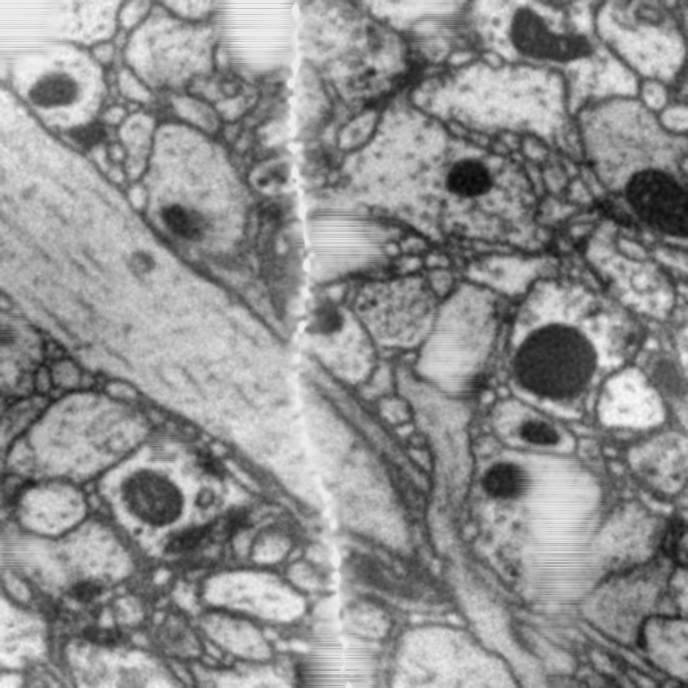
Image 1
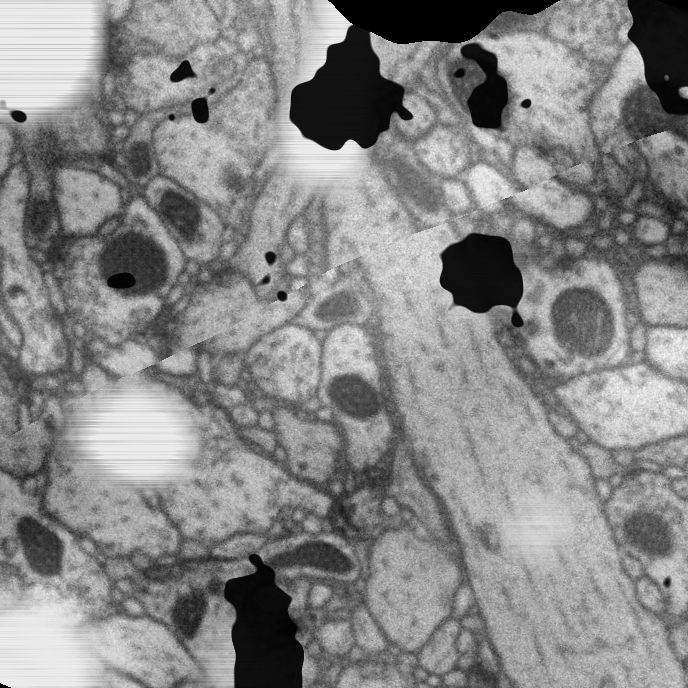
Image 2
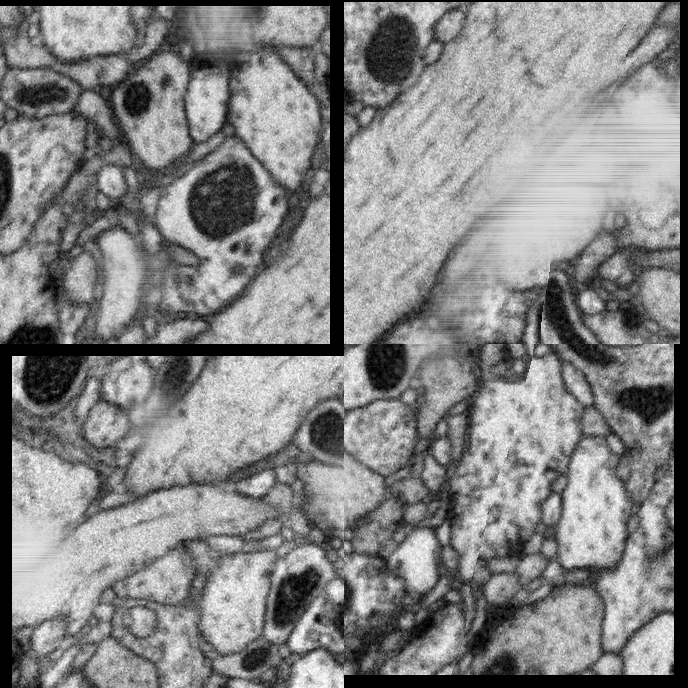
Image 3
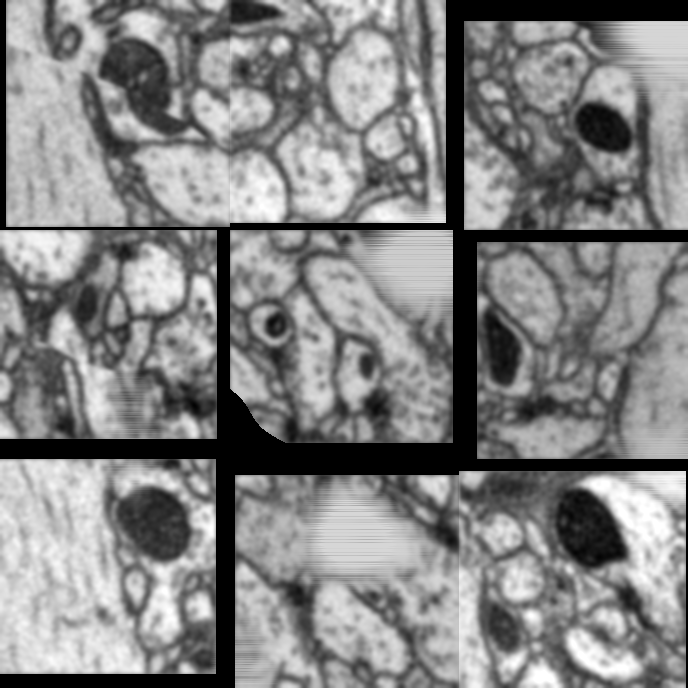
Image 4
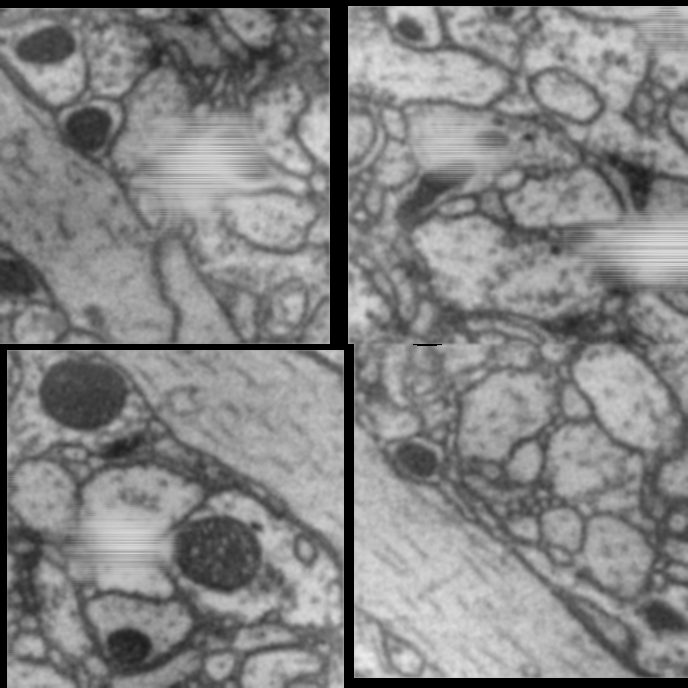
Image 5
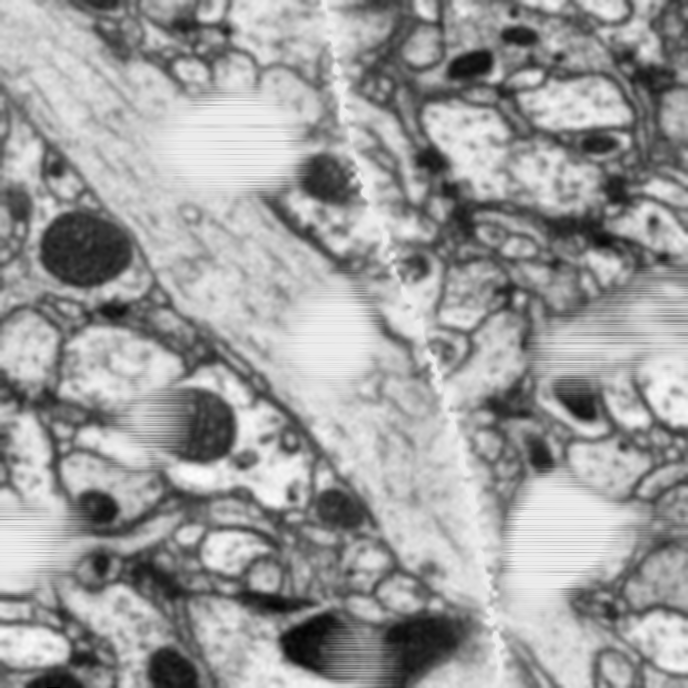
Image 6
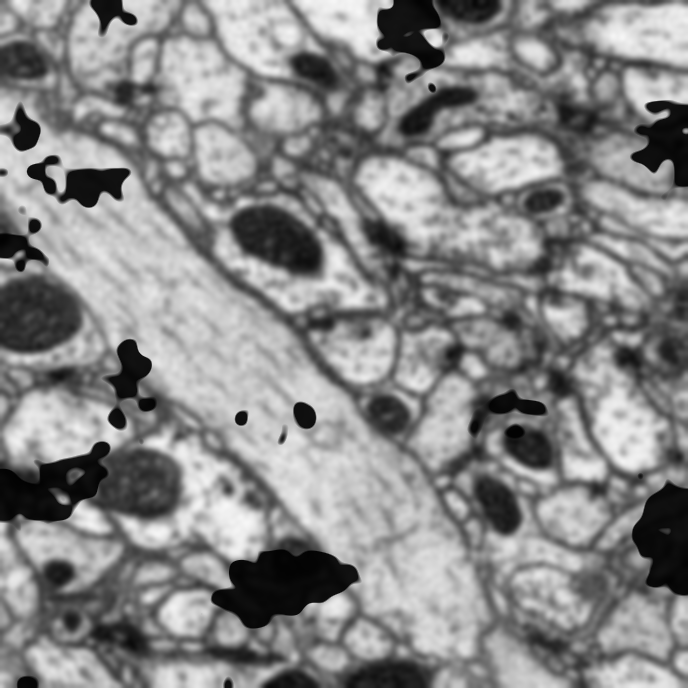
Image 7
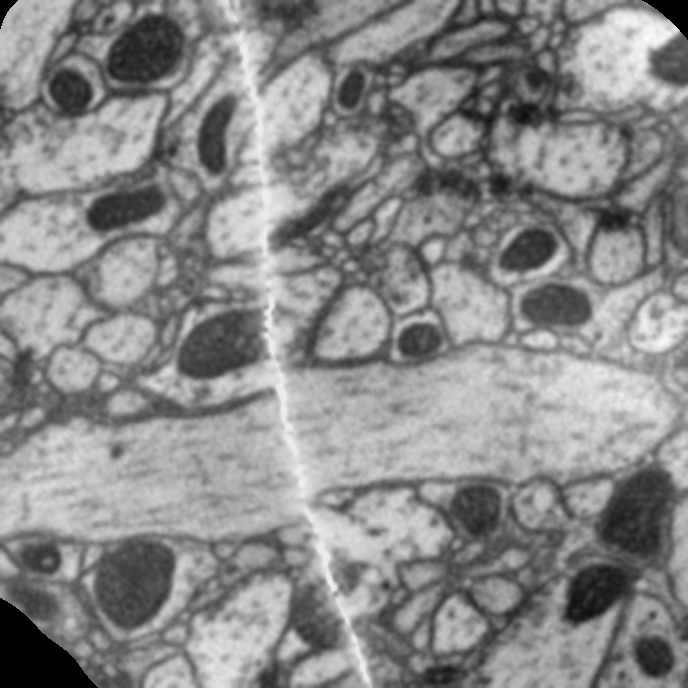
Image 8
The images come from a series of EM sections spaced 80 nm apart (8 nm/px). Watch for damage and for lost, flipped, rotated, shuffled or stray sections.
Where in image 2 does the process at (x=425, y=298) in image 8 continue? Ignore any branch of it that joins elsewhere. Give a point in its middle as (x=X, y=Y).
(x=284, y=364)

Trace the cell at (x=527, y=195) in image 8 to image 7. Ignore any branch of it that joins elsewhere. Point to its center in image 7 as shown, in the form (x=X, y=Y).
(x=580, y=460)

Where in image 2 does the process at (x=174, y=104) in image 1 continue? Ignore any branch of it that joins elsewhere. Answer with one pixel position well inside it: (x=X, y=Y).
(x=370, y=638)

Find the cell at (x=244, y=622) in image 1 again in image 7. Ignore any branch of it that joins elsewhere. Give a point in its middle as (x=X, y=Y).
(x=230, y=631)

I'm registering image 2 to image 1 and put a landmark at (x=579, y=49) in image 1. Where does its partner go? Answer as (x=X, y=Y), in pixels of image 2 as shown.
(x=7, y=522)

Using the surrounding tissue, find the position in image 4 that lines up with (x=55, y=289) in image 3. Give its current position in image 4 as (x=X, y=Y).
(x=617, y=590)

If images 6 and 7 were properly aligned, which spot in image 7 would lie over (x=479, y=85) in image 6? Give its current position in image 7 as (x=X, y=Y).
(x=420, y=146)

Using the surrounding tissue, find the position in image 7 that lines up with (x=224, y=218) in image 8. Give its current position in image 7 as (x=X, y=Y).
(x=378, y=163)

